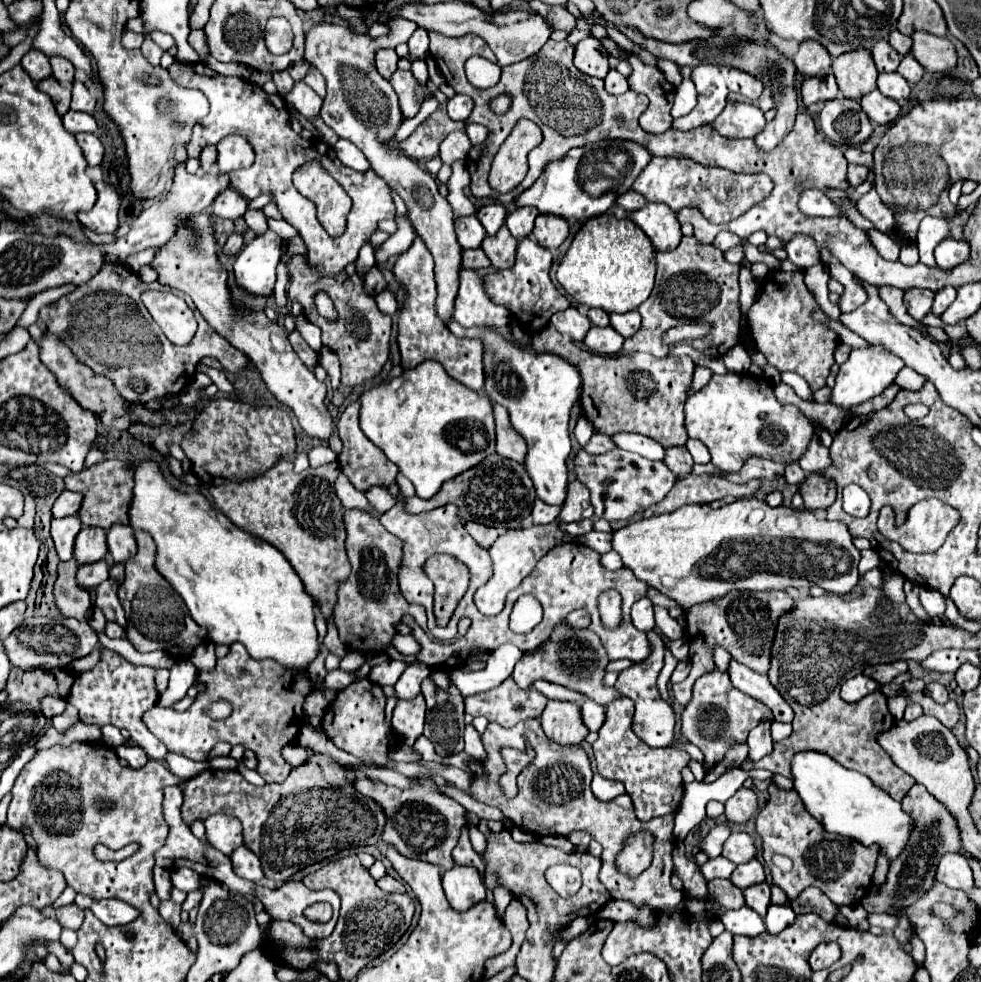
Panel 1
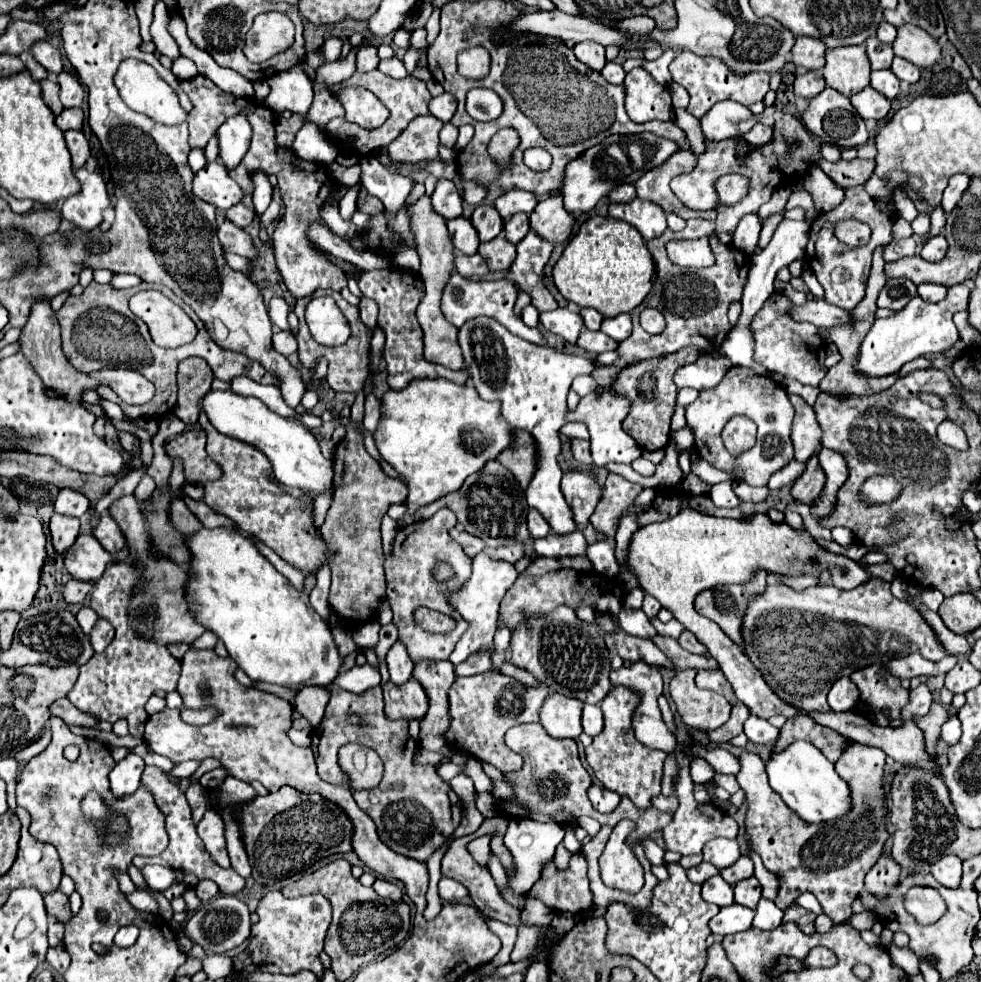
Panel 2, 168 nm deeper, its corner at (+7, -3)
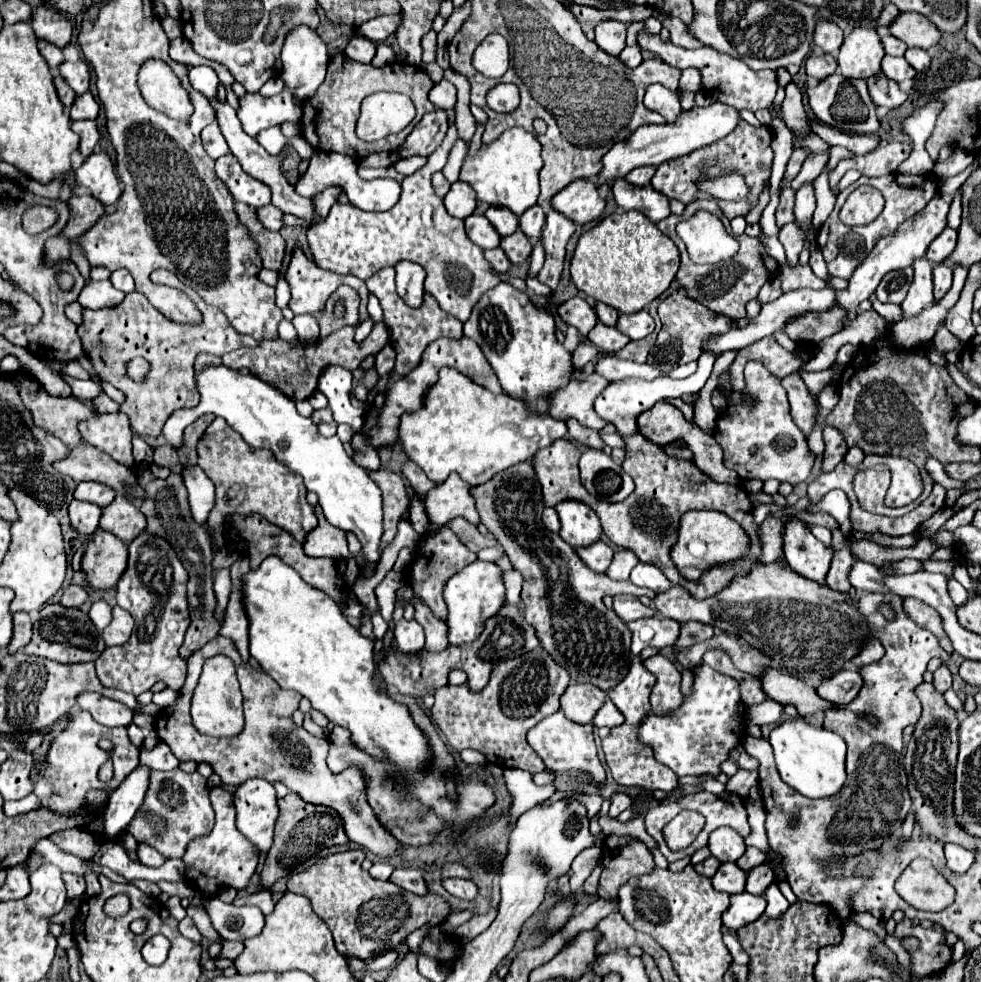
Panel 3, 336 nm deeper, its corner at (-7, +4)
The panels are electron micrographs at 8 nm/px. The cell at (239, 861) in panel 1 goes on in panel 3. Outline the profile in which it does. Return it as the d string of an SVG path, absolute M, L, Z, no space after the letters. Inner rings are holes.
M262 778L246 780L234 792L234 810L236 826L242 836L246 836L260 854L266 854L272 846L274 824L278 818L274 786Z

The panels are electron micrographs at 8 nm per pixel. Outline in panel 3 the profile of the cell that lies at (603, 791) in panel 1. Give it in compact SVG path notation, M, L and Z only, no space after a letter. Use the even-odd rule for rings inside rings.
M616 792L610 798L610 812L608 812L608 816L616 818L622 810L626 810L630 806L632 806L632 798L628 794L624 794L624 792Z

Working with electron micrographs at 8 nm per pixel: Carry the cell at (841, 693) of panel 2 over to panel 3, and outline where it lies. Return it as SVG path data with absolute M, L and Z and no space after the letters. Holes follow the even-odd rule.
M842 670L834 678L824 680L816 692L828 702L846 706L850 698L854 698L862 688L862 676L858 670Z

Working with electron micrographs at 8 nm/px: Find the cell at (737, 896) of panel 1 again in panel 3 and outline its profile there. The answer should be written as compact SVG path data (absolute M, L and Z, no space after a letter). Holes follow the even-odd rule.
M726 862L718 868L718 872L712 878L712 886L718 892L726 892L726 894L738 894L744 892L746 886L746 872L740 870L734 862Z

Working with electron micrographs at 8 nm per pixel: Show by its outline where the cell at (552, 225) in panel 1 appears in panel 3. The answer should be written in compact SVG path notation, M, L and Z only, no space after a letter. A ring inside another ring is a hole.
M574 180L550 200L556 212L562 212L574 224L588 224L604 210L604 198L590 180Z

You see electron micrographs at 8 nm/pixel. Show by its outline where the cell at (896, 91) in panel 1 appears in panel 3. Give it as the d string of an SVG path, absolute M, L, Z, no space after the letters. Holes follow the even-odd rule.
M884 56L882 72L894 82L904 82L908 78L914 78L916 74L916 70L904 58L892 58L892 56Z

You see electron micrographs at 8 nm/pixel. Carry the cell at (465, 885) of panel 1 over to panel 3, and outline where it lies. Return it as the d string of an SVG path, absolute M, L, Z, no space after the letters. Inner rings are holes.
M446 878L442 880L442 886L456 898L464 900L474 900L478 894L478 888L472 880L462 880L462 878Z

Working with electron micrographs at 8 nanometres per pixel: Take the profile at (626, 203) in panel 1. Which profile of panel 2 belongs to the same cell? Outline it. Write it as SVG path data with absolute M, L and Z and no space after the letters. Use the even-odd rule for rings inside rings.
M622 183L618 187L614 187L610 193L608 193L608 199L612 203L628 203L632 199L636 199L636 189L632 183Z

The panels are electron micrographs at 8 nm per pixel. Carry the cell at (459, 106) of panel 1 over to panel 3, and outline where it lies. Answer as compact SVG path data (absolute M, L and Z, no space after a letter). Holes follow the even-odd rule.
M442 80L430 90L430 100L436 104L436 108L450 112L456 106L456 88L448 80Z

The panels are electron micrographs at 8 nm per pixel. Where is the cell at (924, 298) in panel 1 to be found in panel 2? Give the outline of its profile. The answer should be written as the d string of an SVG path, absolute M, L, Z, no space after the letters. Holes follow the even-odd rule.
M904 277L898 279L886 279L886 285L882 287L882 291L878 293L876 305L878 307L886 307L892 311L898 311L900 307L904 307L904 303L908 303L908 299L912 299L912 295L916 295L916 285Z

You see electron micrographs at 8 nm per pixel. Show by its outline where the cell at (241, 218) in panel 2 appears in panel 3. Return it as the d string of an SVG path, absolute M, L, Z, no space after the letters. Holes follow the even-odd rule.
M266 204L262 208L256 208L258 212L258 220L262 220L262 224L268 230L280 230L282 228L282 210L278 210L274 204Z

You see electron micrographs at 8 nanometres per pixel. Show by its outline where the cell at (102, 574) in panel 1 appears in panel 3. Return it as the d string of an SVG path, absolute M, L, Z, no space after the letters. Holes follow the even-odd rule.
M70 584L60 600L62 606L82 606L88 598L88 590L84 586L76 586L76 584Z

